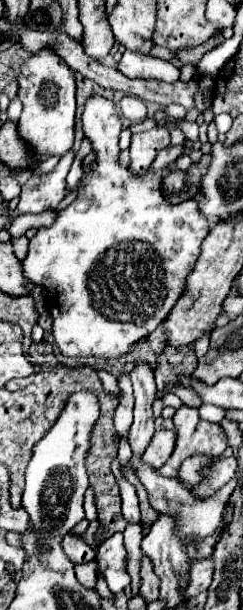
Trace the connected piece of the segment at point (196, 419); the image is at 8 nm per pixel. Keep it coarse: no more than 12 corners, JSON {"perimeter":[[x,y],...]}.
{"perimeter":[[182,406],[174,414],[176,448],[158,468],[178,478],[182,460],[226,450],[220,424],[206,422],[196,408]]}

